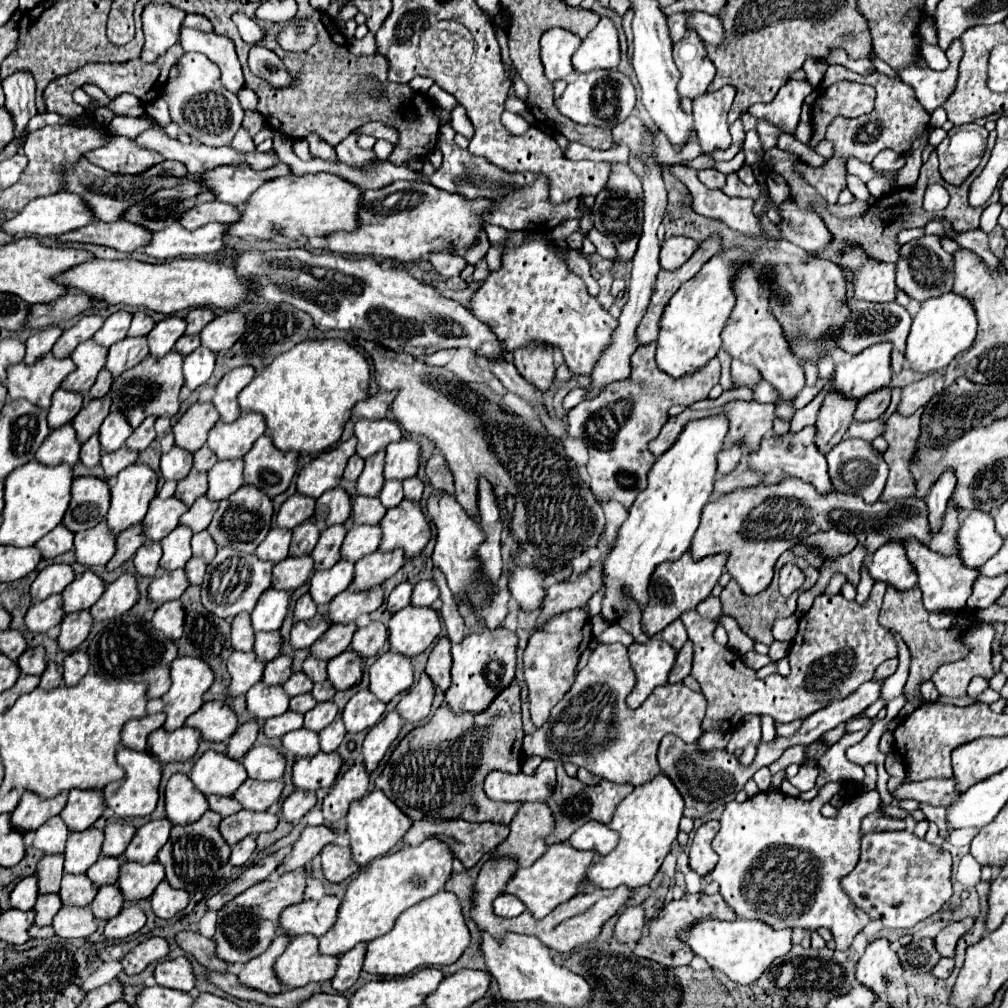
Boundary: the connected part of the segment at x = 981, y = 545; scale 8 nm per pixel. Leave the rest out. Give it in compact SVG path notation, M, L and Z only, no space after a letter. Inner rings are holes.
M972 510L958 532L960 558L970 568L980 568L986 560L990 560L1004 544L1004 538L994 528L994 520L990 512Z

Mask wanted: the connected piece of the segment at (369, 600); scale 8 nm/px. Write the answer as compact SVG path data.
M370 588L364 592L344 590L332 598L332 602L324 608L324 618L330 624L348 624L356 622L362 614L374 612L382 604L382 588Z

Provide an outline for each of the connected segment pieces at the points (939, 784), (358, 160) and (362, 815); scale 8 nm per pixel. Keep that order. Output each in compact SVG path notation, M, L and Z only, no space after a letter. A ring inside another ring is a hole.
M950 776L948 780L922 780L922 782L904 782L900 788L892 792L894 798L914 798L918 802L930 804L930 806L944 806L952 804L952 800L958 800L962 794L956 792L956 776Z
M350 134L348 138L344 138L334 150L336 150L336 156L340 162L346 162L350 166L362 166L370 160L374 160L374 152L372 150L362 150L356 146L356 134Z
M374 790L368 796L352 802L346 820L352 856L354 862L360 866L366 866L378 856L384 856L392 846L396 846L404 838L404 834L412 826L412 820L408 820L408 816L404 816L404 812L400 812L400 808L396 808L396 804L392 804L392 800L388 800L380 790Z

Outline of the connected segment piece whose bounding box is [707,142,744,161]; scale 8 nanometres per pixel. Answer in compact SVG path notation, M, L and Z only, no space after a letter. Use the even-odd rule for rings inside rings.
M744 142L735 143L726 150L717 149L710 154L707 154L707 156L709 156L715 161L729 161L733 159L735 155L742 150L743 144Z

